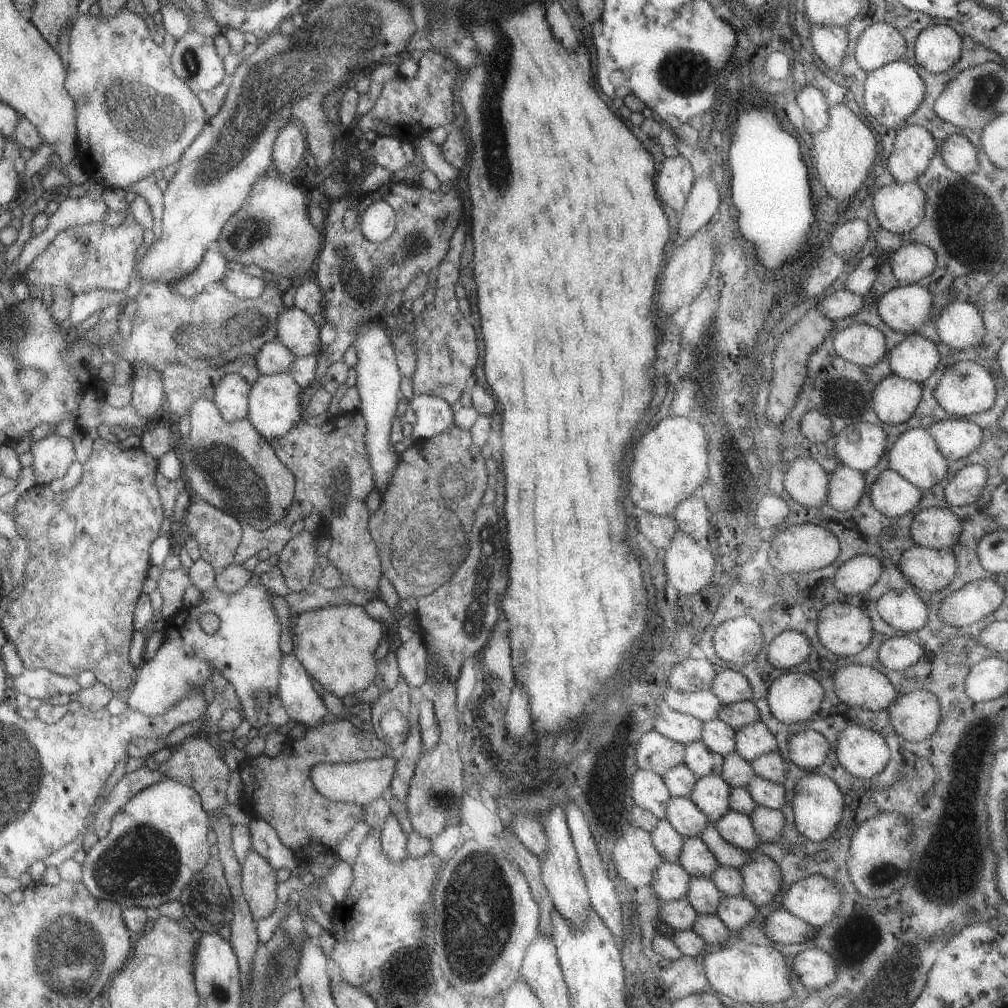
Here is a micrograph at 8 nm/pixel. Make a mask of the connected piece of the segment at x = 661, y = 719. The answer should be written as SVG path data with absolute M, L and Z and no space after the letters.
M661 708L653 718L653 732L685 746L701 740L701 724L703 722L693 716Z

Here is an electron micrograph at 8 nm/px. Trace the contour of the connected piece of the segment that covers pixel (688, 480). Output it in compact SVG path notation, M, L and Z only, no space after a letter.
M663 418L647 434L643 434L629 452L627 498L641 510L671 516L683 500L697 494L697 488L705 484L707 476L709 448L703 428L693 420Z

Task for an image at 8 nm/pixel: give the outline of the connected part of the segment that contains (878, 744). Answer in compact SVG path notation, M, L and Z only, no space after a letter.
M863 726L841 730L831 752L835 752L839 764L857 780L875 776L891 758L885 738Z

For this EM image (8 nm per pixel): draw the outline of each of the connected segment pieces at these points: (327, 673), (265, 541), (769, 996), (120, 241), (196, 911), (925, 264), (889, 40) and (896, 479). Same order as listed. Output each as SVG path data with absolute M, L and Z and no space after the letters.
M325 606L321 610L299 614L291 626L291 636L291 654L295 654L309 676L317 680L325 692L331 692L341 700L347 694L355 696L359 690L365 690L369 684L373 684L373 678L377 676L377 660L373 660L373 652L385 634L381 624L365 614L363 606Z
M353 412L337 418L337 424L329 434L317 430L327 422L327 414L317 414L311 418L303 418L293 430L277 440L267 440L275 450L275 456L293 472L295 476L295 494L293 504L287 510L285 518L265 530L255 530L253 526L243 528L241 542L235 550L233 564L243 566L243 562L251 556L257 556L259 550L269 550L271 554L279 554L281 548L289 542L291 526L297 520L305 520L309 514L319 514L321 524L329 526L331 548L325 554L329 566L335 566L341 572L341 584L367 592L367 596L381 600L377 592L377 580L383 576L381 560L375 542L367 532L369 516L365 502L367 494L375 488L373 470L369 464L369 452L365 450L365 422L363 414Z
M731 940L719 948L711 948L705 954L701 954L701 962L705 976L709 984L715 988L715 992L731 1002L773 1004L793 994L787 982L791 976L791 966L785 960L785 956L775 948Z
M85 224L79 228L69 228L61 232L21 274L29 284L39 290L53 290L55 286L65 286L71 294L81 294L89 290L109 290L125 292L129 278L135 276L137 248L143 244L143 228L139 224L129 226L109 226L109 224Z
M211 858L199 872L193 874L191 882L183 888L179 902L183 906L185 918L201 932L201 934L217 934L223 924L229 924L233 918L233 896L229 890L229 884L223 874L223 866L219 858Z
M903 244L887 260L885 266L891 268L895 280L901 286L919 284L925 276L933 274L937 268L937 256L931 248L923 244Z
M877 22L867 26L855 44L855 60L857 66L865 72L873 72L889 62L897 62L905 56L907 44L901 32L897 32L891 24Z
M885 470L869 486L869 498L873 508L877 508L883 516L901 518L919 510L923 492L905 478L901 478L897 472Z

